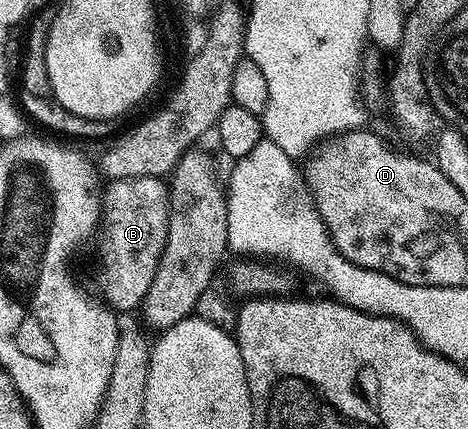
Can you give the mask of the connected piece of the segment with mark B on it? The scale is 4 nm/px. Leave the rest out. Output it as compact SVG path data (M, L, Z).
M160 177L113 179L106 185L108 187L101 191L97 222L99 256L95 259L95 283L108 308L131 313L134 307L135 310L142 308L165 249L169 187Z

